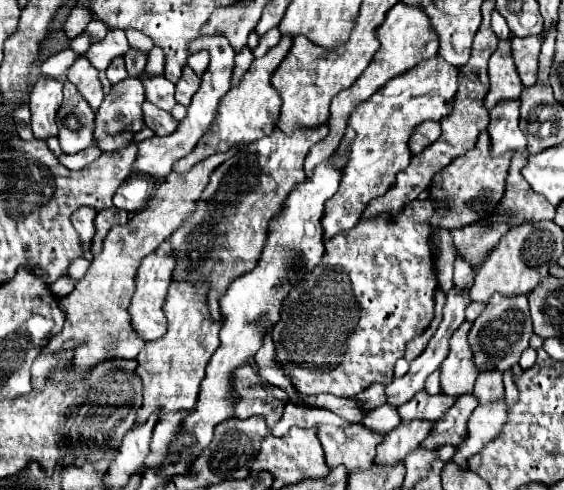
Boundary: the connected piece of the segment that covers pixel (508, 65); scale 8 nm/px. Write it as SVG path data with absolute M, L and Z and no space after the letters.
M499 41L499 47L489 59L489 79L491 89L485 95L483 107L493 109L497 103L505 99L517 99L521 95L521 81L511 57L511 45L509 41Z

